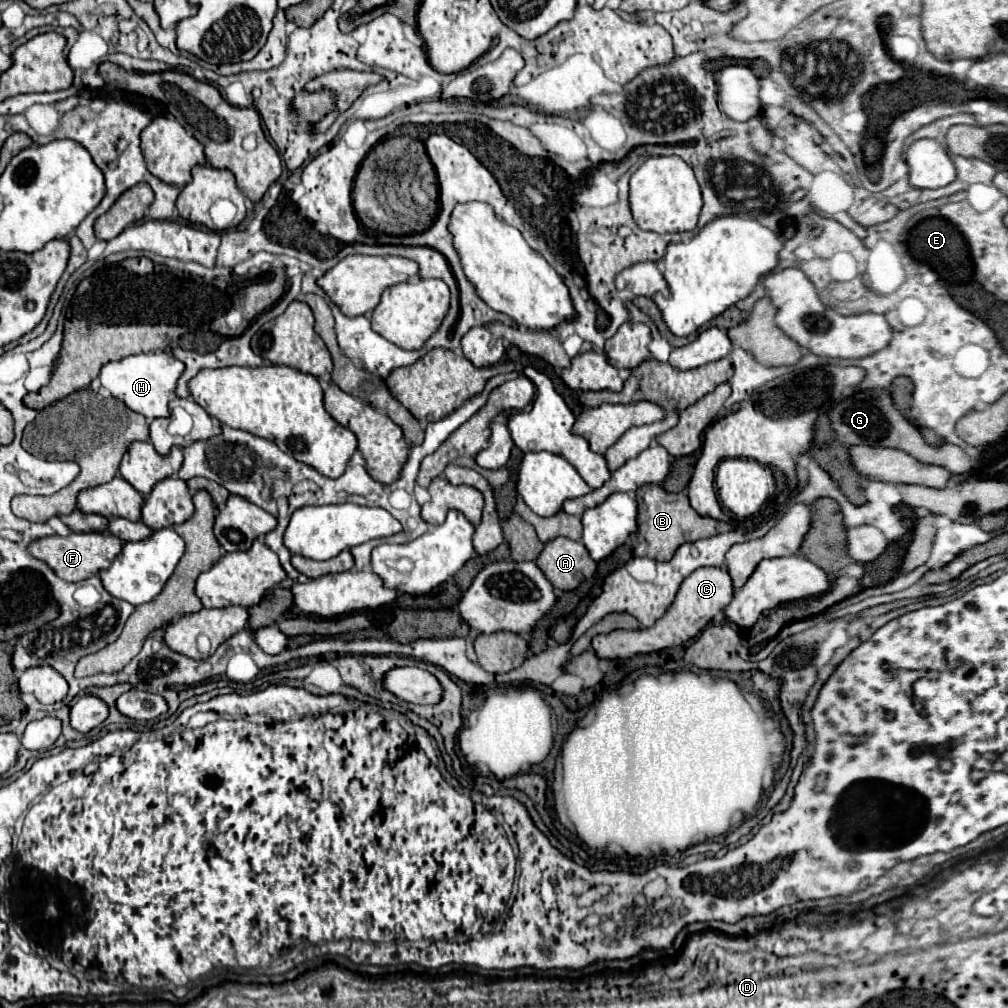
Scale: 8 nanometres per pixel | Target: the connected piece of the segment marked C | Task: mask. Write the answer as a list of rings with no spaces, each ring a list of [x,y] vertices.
[[[699,567],[691,575],[685,577],[671,607],[653,627],[635,629],[635,631],[617,629],[607,635],[597,635],[591,641],[591,649],[595,651],[599,659],[629,659],[637,653],[653,653],[653,651],[661,651],[667,647],[683,645],[689,639],[693,639],[697,633],[701,633],[705,625],[713,619],[713,615],[731,603],[731,597],[733,597],[733,583],[725,569]]]

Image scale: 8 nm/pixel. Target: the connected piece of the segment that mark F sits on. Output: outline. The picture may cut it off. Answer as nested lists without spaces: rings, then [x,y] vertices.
[[[71,533],[67,537],[61,535],[51,535],[51,537],[41,537],[37,541],[33,541],[27,551],[45,561],[57,577],[61,577],[63,581],[85,581],[93,575],[99,573],[99,569],[107,569],[107,565],[111,565],[111,561],[115,559],[115,553],[119,553],[119,549],[123,547],[121,539],[111,535],[111,533]]]

